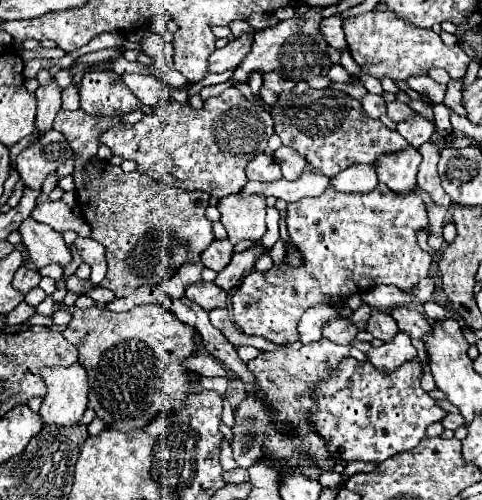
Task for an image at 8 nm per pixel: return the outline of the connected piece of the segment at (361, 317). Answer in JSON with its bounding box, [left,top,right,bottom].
[350,303,372,329]

